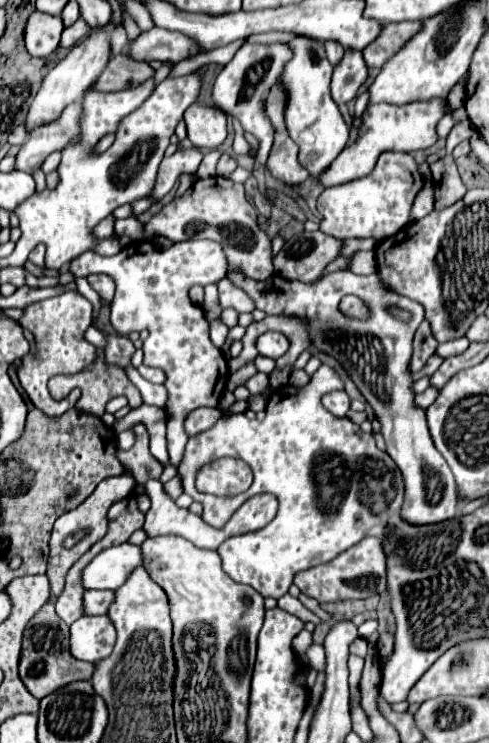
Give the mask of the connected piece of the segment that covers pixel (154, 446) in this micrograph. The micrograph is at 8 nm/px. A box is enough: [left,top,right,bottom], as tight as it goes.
[112,405,169,465]

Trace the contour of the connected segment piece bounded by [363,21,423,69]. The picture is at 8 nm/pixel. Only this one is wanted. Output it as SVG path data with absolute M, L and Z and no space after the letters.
M403 21L403 23L389 23L383 27L381 35L367 47L363 49L363 57L367 67L383 67L397 49L405 47L407 41L411 41L419 31L423 29L423 23L417 21Z

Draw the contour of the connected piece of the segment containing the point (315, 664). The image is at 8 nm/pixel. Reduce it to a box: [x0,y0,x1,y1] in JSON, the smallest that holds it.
[306,645,326,671]

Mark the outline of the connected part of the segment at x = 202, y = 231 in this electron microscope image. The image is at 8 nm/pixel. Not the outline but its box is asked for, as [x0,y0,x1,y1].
[145,177,273,281]

